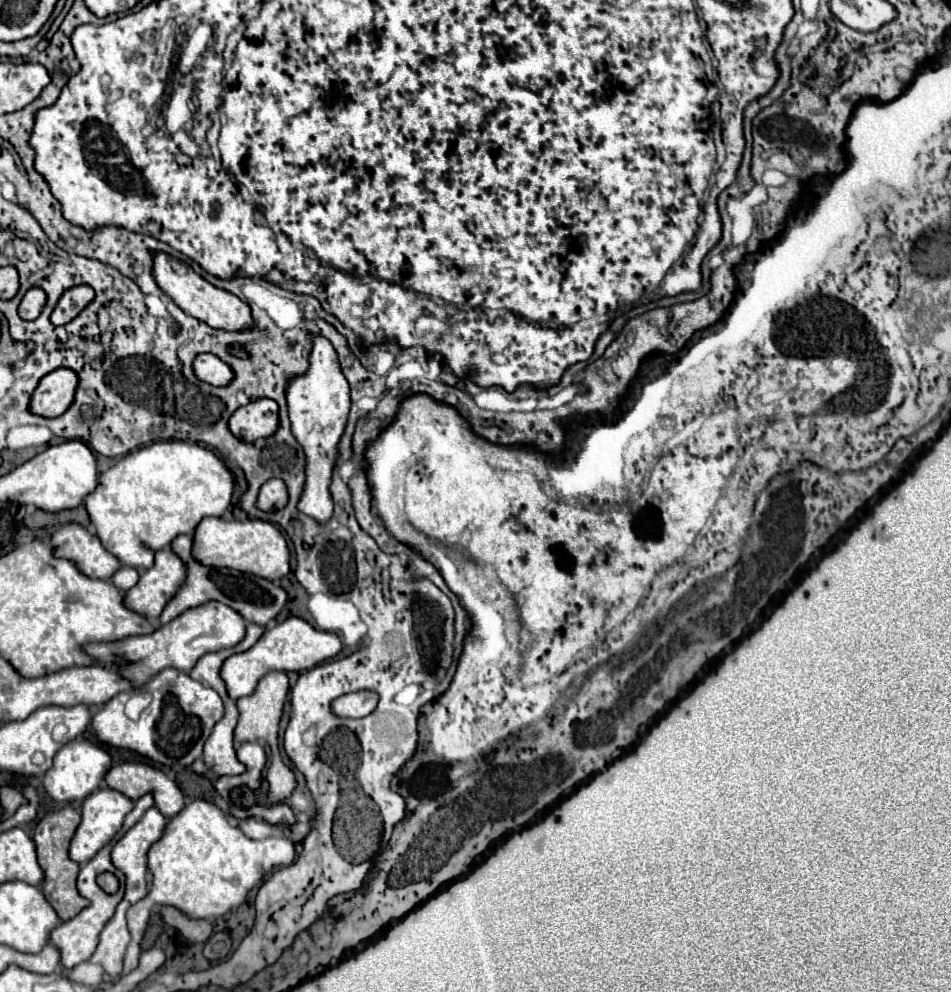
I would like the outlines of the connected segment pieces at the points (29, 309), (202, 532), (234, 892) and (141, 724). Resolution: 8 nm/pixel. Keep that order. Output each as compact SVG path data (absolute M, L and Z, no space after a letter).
M29 288L25 292L21 304L19 304L19 310L17 310L19 318L23 318L23 320L35 320L41 314L41 310L43 310L45 300L47 300L47 296L45 296L43 290Z
M203 518L203 522L199 522L199 526L195 528L193 534L193 550L191 556L205 566L215 566L215 568L233 568L239 572L249 572L267 580L279 580L283 576L289 574L289 548L285 538L281 536L281 532L271 524L271 522L263 522L263 520L223 520L223 518Z
M193 800L163 830L163 836L149 848L149 872L153 874L149 894L127 910L131 942L123 956L123 974L135 970L141 950L137 950L155 904L175 906L187 918L219 918L241 906L249 890L259 884L273 868L293 862L293 842L275 836L251 840L239 828L231 826L225 814L205 800Z
M175 668L161 670L145 688L153 700L149 708L141 712L139 720L131 720L125 714L125 702L133 692L117 694L93 716L91 726L97 738L103 744L139 752L159 764L191 766L203 756L203 744L207 742L215 722L219 722L223 716L223 702L219 694Z

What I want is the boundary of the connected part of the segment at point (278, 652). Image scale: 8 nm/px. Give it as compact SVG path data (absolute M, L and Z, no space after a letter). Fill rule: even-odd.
M287 618L285 622L277 624L275 628L265 630L263 636L259 638L259 642L255 646L251 646L251 650L229 656L221 666L221 678L227 686L227 694L233 700L237 700L241 696L253 694L257 682L271 670L281 670L281 672L309 670L309 668L317 666L319 662L337 656L339 650L341 650L341 640L337 634L317 630L301 618Z

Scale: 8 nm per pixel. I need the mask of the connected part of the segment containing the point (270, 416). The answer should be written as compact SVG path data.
M251 400L247 406L235 410L229 418L229 430L241 442L255 442L257 438L271 436L279 426L279 408L273 400Z

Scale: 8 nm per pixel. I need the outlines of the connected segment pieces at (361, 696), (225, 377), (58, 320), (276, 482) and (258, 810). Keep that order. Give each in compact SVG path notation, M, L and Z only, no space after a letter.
M361 690L335 698L335 702L331 704L331 712L339 718L363 718L371 714L375 706L377 706L377 694Z
M197 354L193 370L201 382L211 386L227 386L233 380L233 370L213 354Z
M83 284L83 286L73 286L71 290L65 290L63 296L59 298L55 310L51 312L51 324L55 326L63 326L67 322L71 322L91 300L95 298L95 292L91 286Z
M271 478L259 488L259 496L257 496L259 510L275 512L275 510L281 510L285 504L287 504L287 488L283 480Z
M277 804L277 806L253 806L251 816L259 816L267 820L273 826L293 826L295 816L287 804Z

